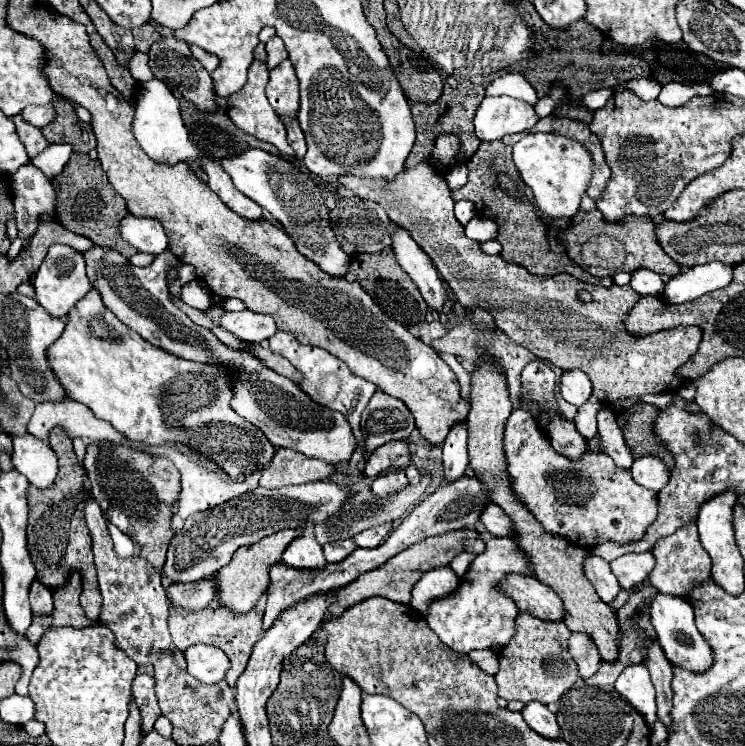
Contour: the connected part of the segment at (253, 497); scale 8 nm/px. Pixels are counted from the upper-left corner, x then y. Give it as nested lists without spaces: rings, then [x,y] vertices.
[[[328,480],[286,486],[278,490],[258,486],[252,492],[246,492],[210,510],[188,516],[182,530],[178,530],[170,542],[168,568],[164,564],[164,574],[174,582],[196,582],[210,578],[232,560],[232,554],[238,548],[260,542],[264,536],[270,536],[284,528],[302,528],[326,522],[328,516],[340,510],[346,498],[348,488]]]

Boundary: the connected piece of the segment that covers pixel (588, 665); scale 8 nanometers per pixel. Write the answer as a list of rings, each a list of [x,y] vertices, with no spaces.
[[[574,632],[570,636],[570,654],[576,660],[576,664],[580,668],[580,676],[584,680],[592,678],[598,672],[602,658],[600,658],[600,652],[598,652],[596,644],[586,634],[576,634]]]

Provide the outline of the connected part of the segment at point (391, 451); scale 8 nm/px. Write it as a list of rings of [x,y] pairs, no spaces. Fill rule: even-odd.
[[[388,442],[380,448],[376,448],[370,458],[362,466],[364,476],[378,476],[390,466],[408,466],[410,464],[410,450],[406,442]]]

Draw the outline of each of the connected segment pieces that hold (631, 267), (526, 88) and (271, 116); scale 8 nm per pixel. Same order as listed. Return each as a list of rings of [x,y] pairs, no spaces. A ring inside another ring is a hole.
[[[596,208],[592,212],[578,210],[578,214],[572,216],[570,226],[560,230],[560,242],[564,242],[572,262],[598,278],[614,276],[618,272],[634,272],[638,268],[648,268],[668,278],[680,274],[680,266],[668,254],[664,254],[656,240],[654,222],[644,216],[626,216],[624,220],[606,222]]]
[[[518,72],[514,74],[504,74],[500,78],[496,78],[488,88],[486,88],[486,96],[512,96],[512,98],[518,98],[518,100],[524,100],[524,102],[530,102],[530,104],[536,104],[538,102],[538,96],[536,96],[536,90],[526,82],[526,78]]]
[[[254,60],[252,66],[250,66],[250,70],[248,70],[248,82],[246,82],[246,86],[242,90],[238,90],[236,94],[232,94],[232,96],[226,98],[226,102],[228,102],[228,116],[232,118],[232,122],[240,130],[252,134],[258,140],[274,144],[286,156],[296,156],[294,150],[292,150],[292,146],[286,142],[286,128],[284,128],[282,120],[272,110],[272,106],[270,106],[270,102],[266,98],[266,92],[264,92],[266,84],[268,84],[268,68],[266,68],[266,64]]]

